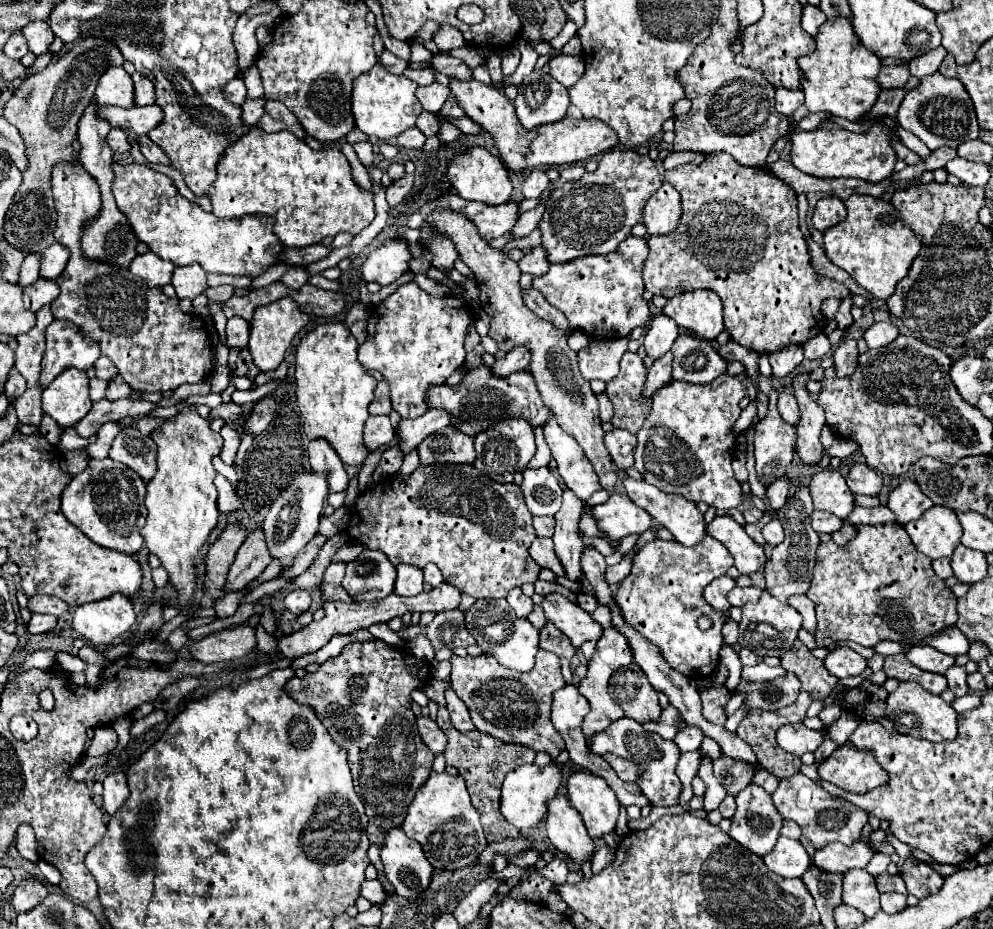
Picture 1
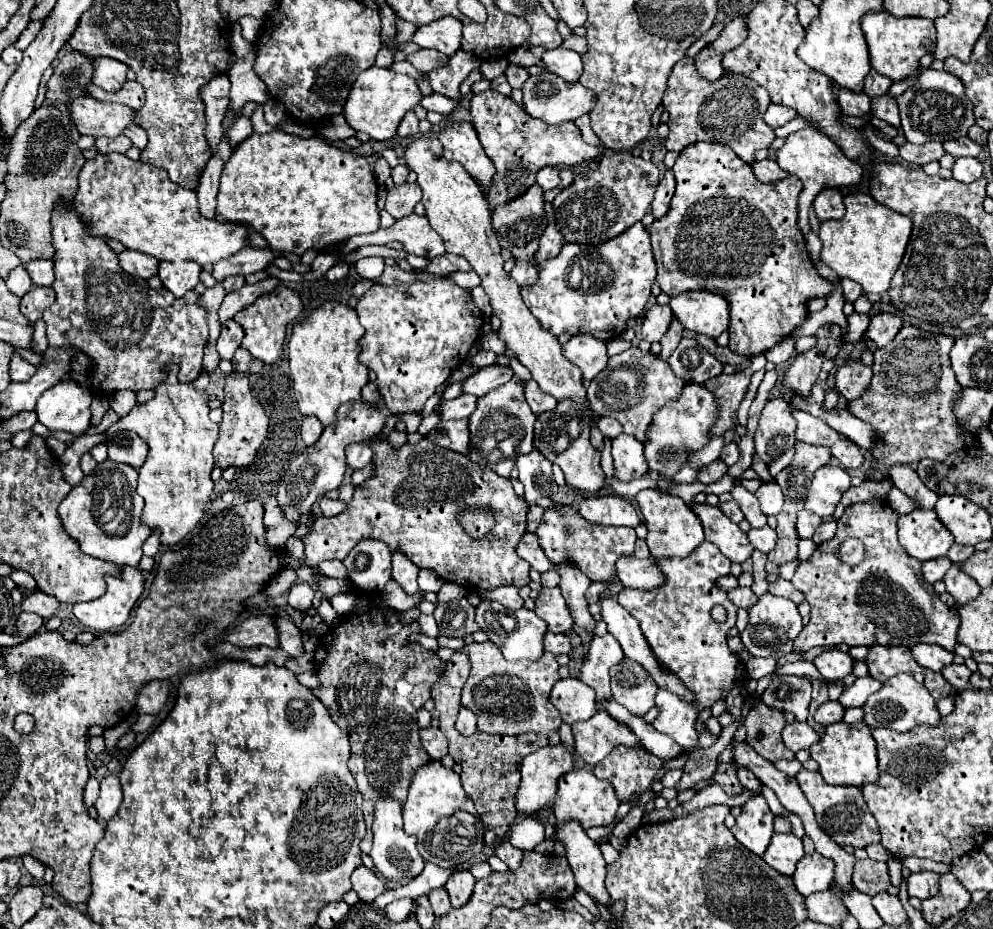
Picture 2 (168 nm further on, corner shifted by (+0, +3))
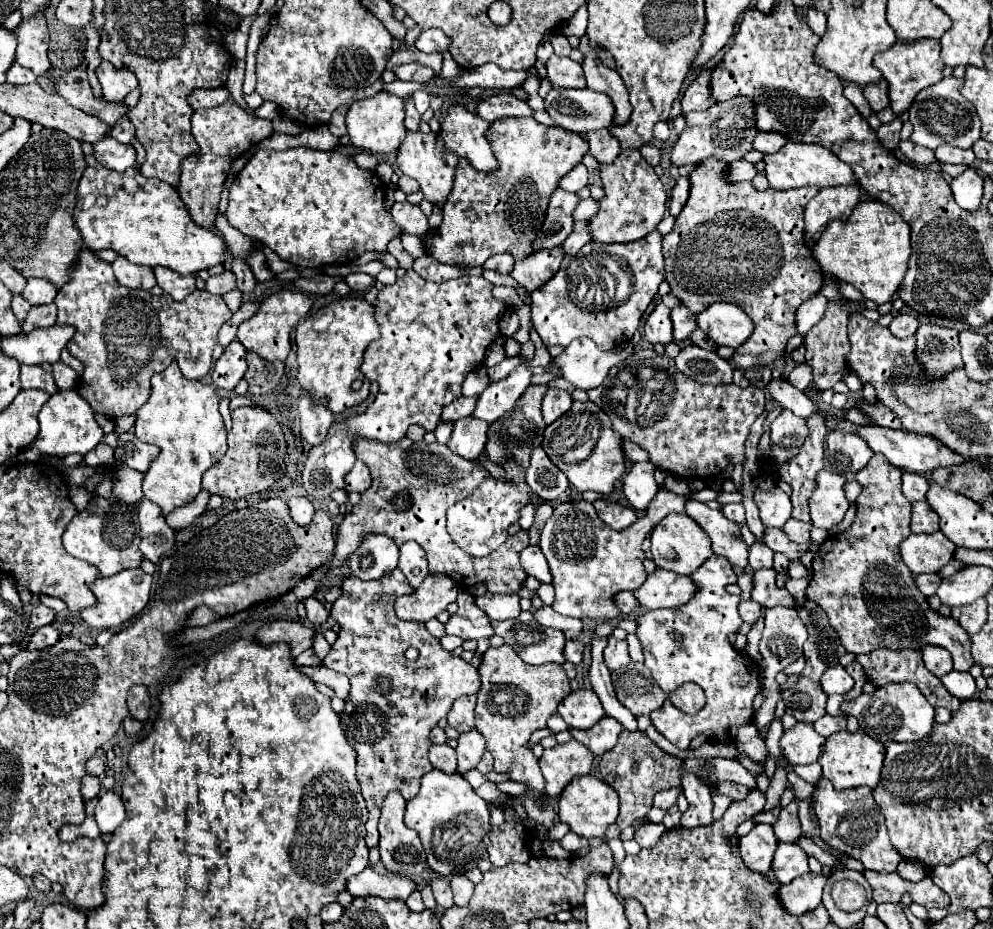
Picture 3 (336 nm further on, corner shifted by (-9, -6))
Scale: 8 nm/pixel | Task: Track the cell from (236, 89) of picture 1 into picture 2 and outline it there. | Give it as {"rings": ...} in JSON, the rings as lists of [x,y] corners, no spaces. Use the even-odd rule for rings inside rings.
{"rings":[[[226,75],[214,77],[204,89],[202,89],[202,99],[206,103],[206,123],[208,123],[208,143],[212,145],[212,151],[216,149],[220,141],[220,123],[224,119],[226,107],[228,107],[228,89],[230,81]]]}

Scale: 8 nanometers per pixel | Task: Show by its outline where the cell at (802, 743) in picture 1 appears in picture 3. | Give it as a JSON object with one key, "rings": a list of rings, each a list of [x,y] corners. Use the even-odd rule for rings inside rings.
{"rings":[[[797,722],[793,728],[785,730],[779,746],[789,764],[813,764],[817,762],[825,738],[819,736],[809,722]]]}

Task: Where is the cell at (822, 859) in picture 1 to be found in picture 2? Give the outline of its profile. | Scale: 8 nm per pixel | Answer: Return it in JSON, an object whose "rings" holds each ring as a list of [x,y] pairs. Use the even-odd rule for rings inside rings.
{"rings":[[[820,853],[804,855],[800,863],[796,865],[796,873],[792,875],[796,889],[808,897],[816,891],[830,889],[830,883],[834,879],[834,861],[826,859]]]}

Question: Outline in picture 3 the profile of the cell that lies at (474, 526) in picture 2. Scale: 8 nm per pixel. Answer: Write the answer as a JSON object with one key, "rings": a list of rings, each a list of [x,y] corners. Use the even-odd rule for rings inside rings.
{"rings":[[[509,458],[509,462],[501,464],[501,468],[505,470],[505,482],[489,476],[481,486],[477,486],[477,490],[473,490],[473,494],[469,494],[469,498],[463,498],[447,510],[449,536],[471,556],[487,556],[499,548],[509,536],[509,526],[519,520],[521,508],[527,506],[535,496],[529,486],[525,486],[523,466],[517,466],[517,462]]]}

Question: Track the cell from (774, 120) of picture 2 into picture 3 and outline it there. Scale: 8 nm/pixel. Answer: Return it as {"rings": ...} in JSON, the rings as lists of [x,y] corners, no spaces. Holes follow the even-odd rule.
{"rings":[[[759,132],[757,138],[753,138],[753,150],[761,152],[761,154],[773,154],[779,148],[783,148],[787,144],[787,138],[783,134],[775,134],[775,132]]]}

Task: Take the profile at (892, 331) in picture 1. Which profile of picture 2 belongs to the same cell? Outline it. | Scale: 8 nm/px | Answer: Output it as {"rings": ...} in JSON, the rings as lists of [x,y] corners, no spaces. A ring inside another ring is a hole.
{"rings":[[[878,313],[870,319],[870,325],[864,333],[864,339],[874,341],[876,347],[884,347],[884,345],[888,345],[888,341],[892,341],[896,337],[900,327],[902,327],[902,319],[898,315]]]}

